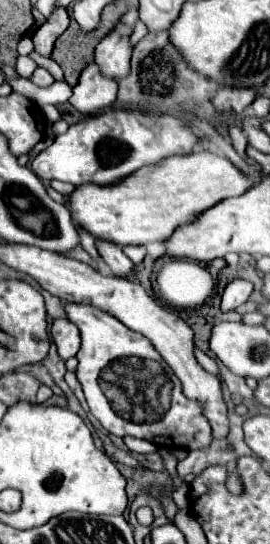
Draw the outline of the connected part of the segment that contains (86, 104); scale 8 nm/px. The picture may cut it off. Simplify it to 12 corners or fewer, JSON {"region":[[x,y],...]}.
{"region":[[93,62],[81,72],[69,102],[95,116],[115,102],[117,82]]}

